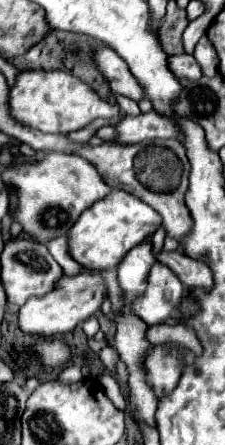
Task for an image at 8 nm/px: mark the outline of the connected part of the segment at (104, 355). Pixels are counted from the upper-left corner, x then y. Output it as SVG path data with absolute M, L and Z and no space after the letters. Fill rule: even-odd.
M106 346L99 353L99 358L112 375L118 376L115 365L120 360L117 351L110 346Z

